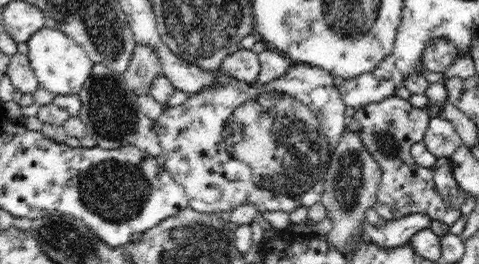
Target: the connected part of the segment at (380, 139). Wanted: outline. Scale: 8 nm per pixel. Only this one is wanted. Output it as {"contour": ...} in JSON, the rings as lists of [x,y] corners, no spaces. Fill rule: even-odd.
{"contour":[[[393,95],[379,102],[367,103],[362,107],[354,108],[353,115],[347,116],[346,130],[354,132],[359,137],[362,147],[371,154],[373,161],[377,162],[379,169],[381,169],[379,200],[375,204],[374,210],[387,221],[399,220],[411,214],[425,215],[430,220],[438,220],[440,223],[448,226],[462,221],[459,210],[447,207],[441,195],[437,193],[435,182],[433,182],[433,171],[429,168],[417,166],[411,153],[409,153],[411,146],[423,138],[427,123],[433,115],[434,112],[431,109],[412,107],[408,100]]]}

